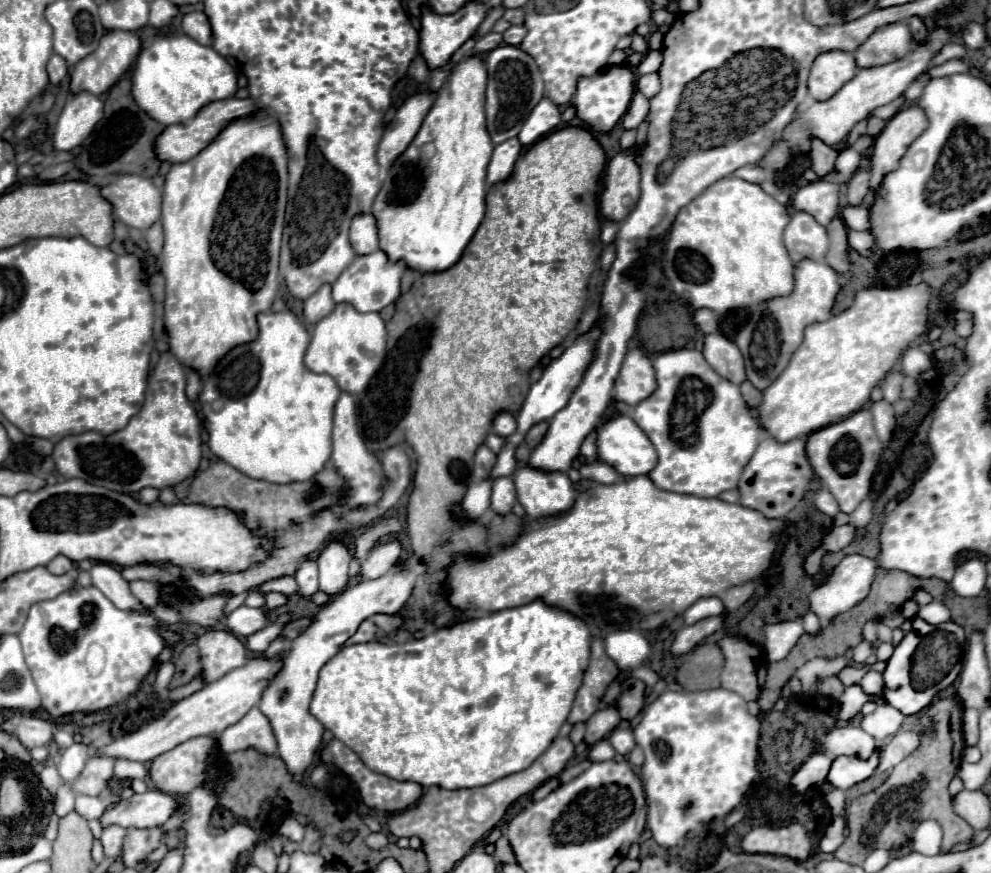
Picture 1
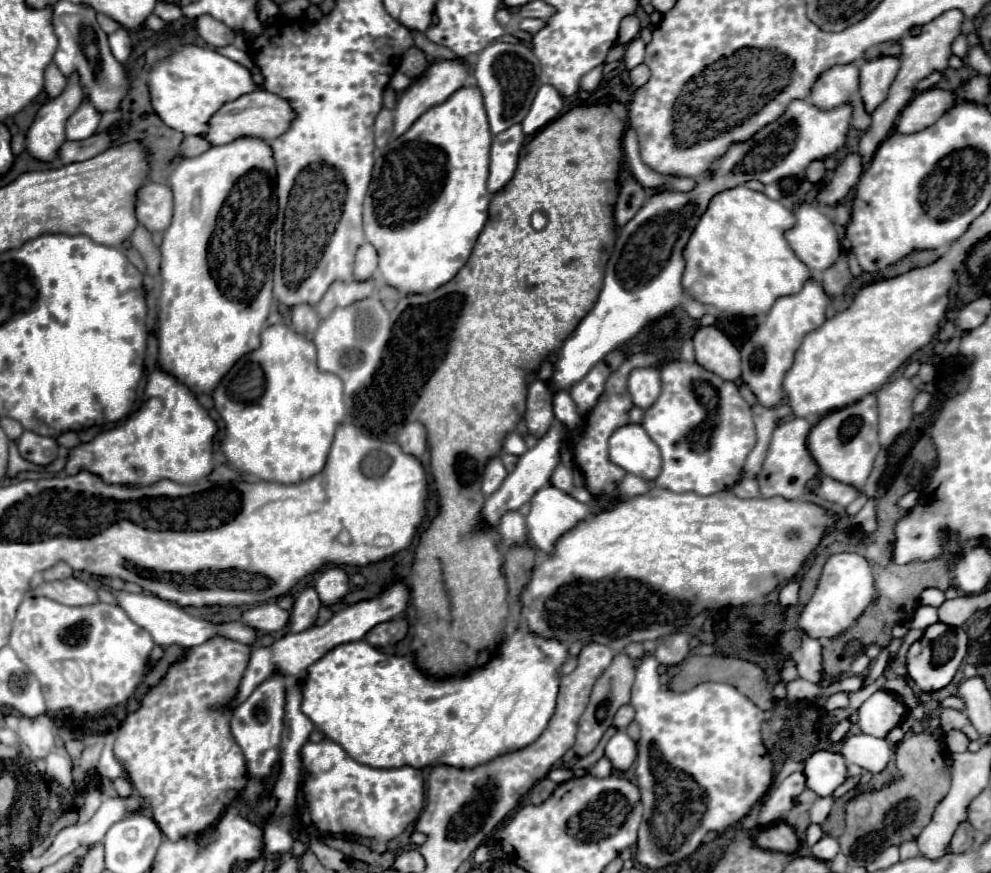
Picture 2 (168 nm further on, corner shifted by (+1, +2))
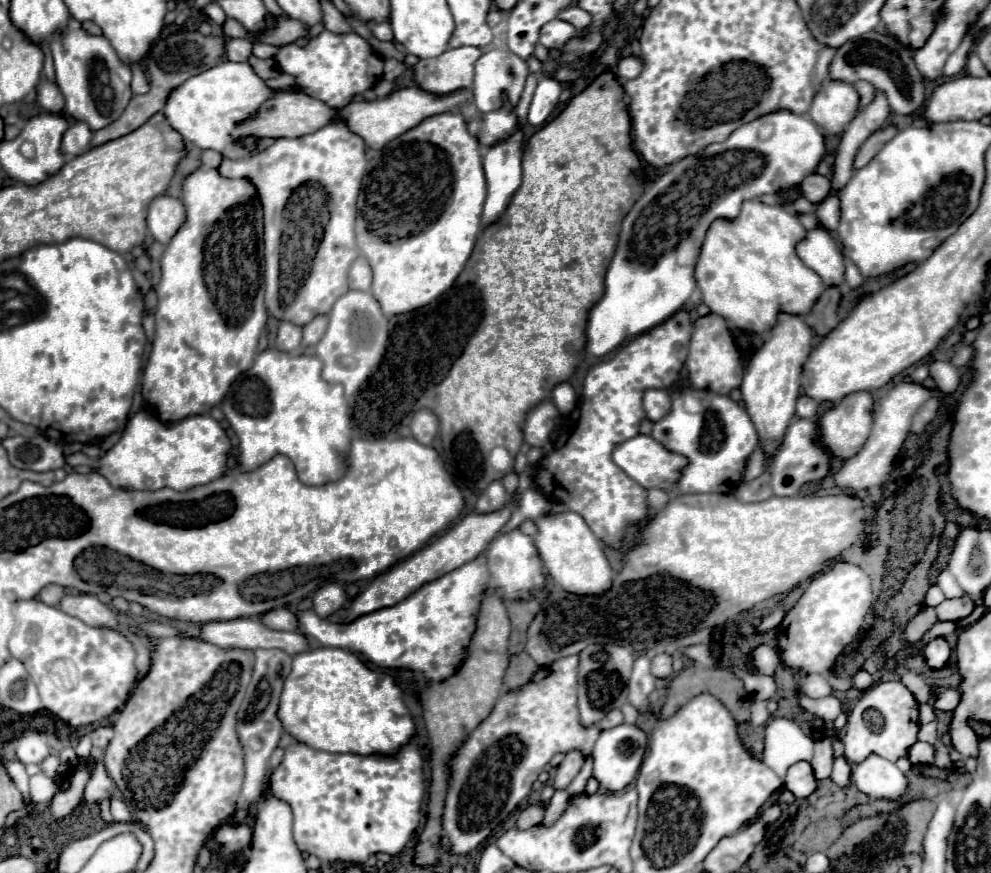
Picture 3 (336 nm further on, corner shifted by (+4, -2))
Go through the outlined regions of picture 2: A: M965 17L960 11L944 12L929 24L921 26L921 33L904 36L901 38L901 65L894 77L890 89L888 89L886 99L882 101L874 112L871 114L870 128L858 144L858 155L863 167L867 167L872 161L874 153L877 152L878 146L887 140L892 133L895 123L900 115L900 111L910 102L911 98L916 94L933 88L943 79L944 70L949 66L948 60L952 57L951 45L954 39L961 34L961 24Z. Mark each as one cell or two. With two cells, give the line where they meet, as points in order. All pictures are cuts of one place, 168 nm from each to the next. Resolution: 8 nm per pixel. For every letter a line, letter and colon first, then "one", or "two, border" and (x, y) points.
A: two, border (943, 72), (934, 69), (914, 87), (914, 94)

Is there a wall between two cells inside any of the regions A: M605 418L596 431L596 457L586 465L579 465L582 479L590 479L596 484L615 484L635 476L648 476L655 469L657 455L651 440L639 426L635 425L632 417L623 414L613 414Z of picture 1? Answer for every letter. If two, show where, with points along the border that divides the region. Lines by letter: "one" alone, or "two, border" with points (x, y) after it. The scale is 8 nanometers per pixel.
A: two, border (597, 460), (607, 463), (626, 478)

